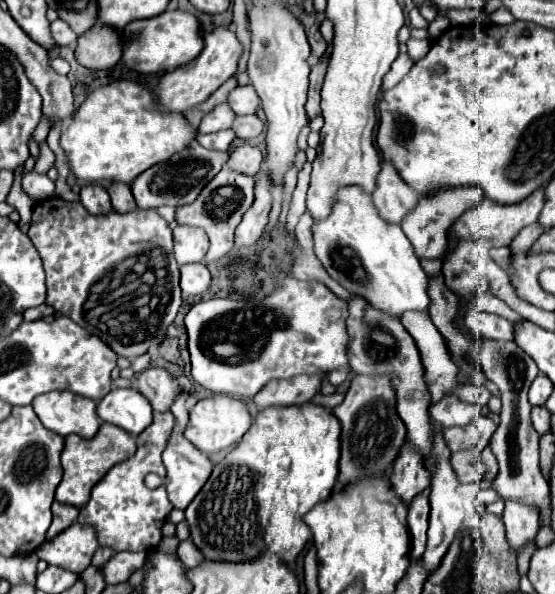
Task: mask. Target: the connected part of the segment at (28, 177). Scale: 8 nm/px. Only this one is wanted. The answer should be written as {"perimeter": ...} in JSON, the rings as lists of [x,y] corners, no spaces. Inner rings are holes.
{"perimeter":[[[34,170],[24,174],[24,178],[22,178],[22,190],[30,198],[38,198],[38,200],[46,200],[46,198],[56,196],[56,184],[48,178],[48,174],[38,174]]]}

